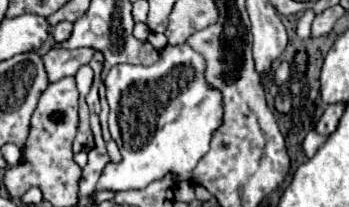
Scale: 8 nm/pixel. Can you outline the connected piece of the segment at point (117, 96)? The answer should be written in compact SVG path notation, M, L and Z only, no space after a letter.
M188 44L166 46L164 50L160 50L160 60L152 66L114 66L106 76L104 84L110 104L110 134L118 144L122 140L122 164L106 166L104 174L98 180L98 190L142 190L150 182L160 180L166 174L174 174L174 182L192 182L194 168L198 160L208 152L212 134L220 128L220 122L224 118L222 94L214 86L208 86L208 80L204 78L204 56L196 54L196 50L192 50Z

